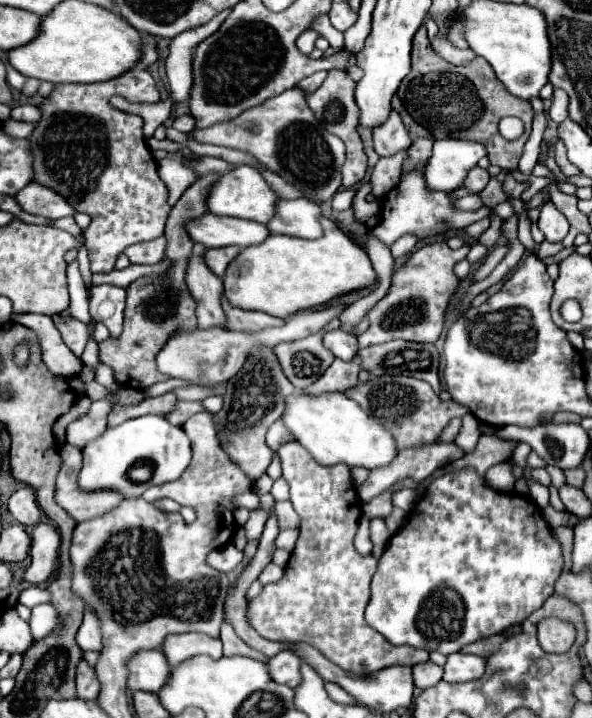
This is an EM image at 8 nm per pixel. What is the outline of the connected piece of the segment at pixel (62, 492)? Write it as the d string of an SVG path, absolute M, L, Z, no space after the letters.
M72 445L58 447L62 457L62 469L58 473L56 483L56 503L70 513L76 523L94 519L114 507L120 505L122 495L112 491L98 491L86 493L78 485L78 473L82 469L82 451L74 449Z

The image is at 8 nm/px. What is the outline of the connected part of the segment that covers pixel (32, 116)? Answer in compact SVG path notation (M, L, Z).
M20 105L14 107L10 113L10 119L14 121L28 121L28 123L36 123L40 119L40 111L36 105Z

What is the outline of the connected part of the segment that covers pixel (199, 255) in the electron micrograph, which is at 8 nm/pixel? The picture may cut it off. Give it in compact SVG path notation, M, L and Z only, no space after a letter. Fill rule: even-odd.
M194 243L192 255L186 267L186 287L190 289L190 295L196 301L196 317L198 317L198 327L224 327L226 315L220 305L220 295L224 291L222 279L214 275L206 261L204 261L204 245Z

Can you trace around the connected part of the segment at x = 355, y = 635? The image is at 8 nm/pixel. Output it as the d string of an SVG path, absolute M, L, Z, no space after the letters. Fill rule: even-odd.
M298 441L282 445L278 457L282 475L290 486L290 500L302 517L302 525L282 581L266 585L264 591L250 601L248 619L252 627L270 641L304 641L316 647L334 665L356 675L370 675L392 665L412 667L424 663L428 651L406 645L396 647L364 619L364 609L370 599L370 581L376 573L378 559L372 555L362 557L352 545L362 517L362 501L350 479L350 469L346 465L318 465Z

